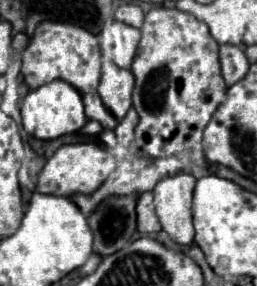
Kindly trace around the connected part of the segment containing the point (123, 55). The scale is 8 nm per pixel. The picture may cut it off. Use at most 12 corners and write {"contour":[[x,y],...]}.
{"contour":[[112,23],[112,61],[130,69],[140,31]]}

